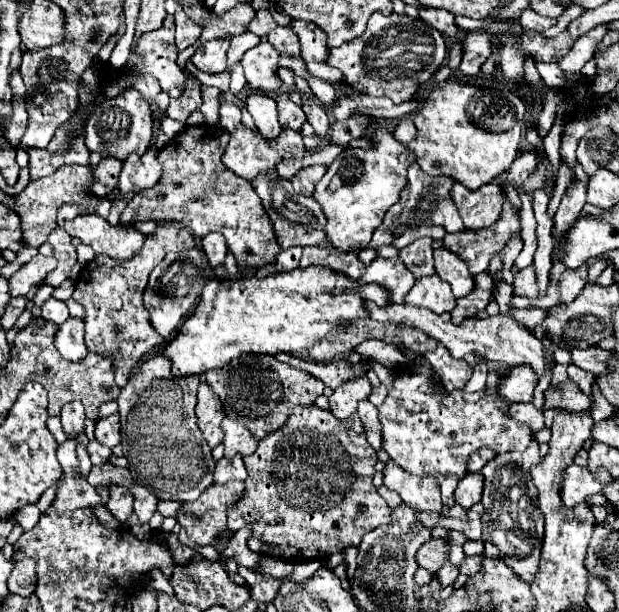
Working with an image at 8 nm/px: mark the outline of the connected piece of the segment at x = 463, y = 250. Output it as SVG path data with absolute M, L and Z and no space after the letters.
M502 189L502 193L504 193L504 211L502 211L502 217L498 219L498 223L494 223L494 227L488 227L488 229L482 229L482 231L468 231L466 229L466 231L460 231L460 233L448 233L444 237L444 247L450 249L450 251L454 251L456 255L460 255L466 261L466 265L468 265L468 269L470 269L472 275L486 271L490 259L494 255L502 255L502 251L508 245L508 241L512 241L514 237L520 235L518 207L514 207L510 203L510 199L506 197L506 191L504 189Z

